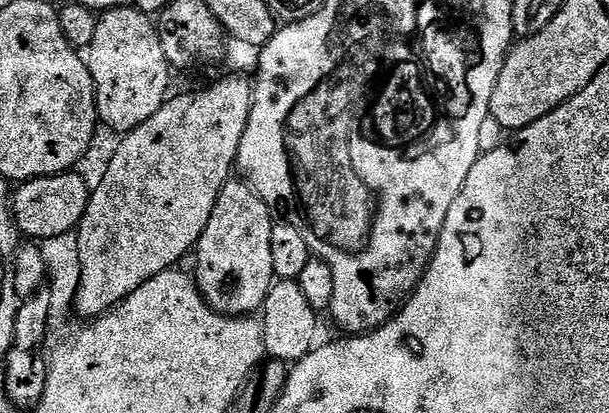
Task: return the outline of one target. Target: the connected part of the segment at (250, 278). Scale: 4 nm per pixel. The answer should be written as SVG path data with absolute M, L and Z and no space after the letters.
M219 199L214 205L208 222L200 234L198 243L192 252L194 260L193 283L198 289L198 295L205 301L207 308L219 316L231 318L246 318L263 307L266 303L266 294L272 287L272 265L270 262L270 250L264 243L264 236L258 233L258 224L254 216L238 200Z

